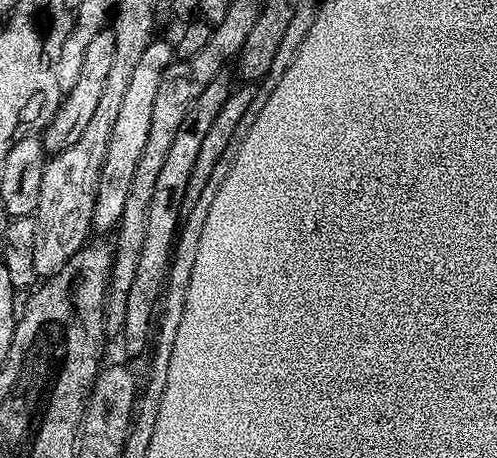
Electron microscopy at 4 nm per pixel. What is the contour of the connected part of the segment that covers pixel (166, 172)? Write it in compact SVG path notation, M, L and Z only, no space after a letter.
M221 72L205 84L205 92L193 100L189 112L185 112L185 120L181 120L181 128L177 128L177 136L165 156L165 164L157 176L157 185L153 188L153 200L149 202L149 221L145 228L145 241L141 247L141 257L137 260L137 276L129 288L129 300L125 300L125 324L121 345L131 354L143 354L153 342L153 327L157 322L157 311L165 289L167 273L171 267L173 247L179 235L181 219L184 217L183 197L185 188L189 188L189 176L193 173L193 163L199 155L201 144L209 128L213 128L213 120L225 108L225 100L229 100L233 83L227 72Z

